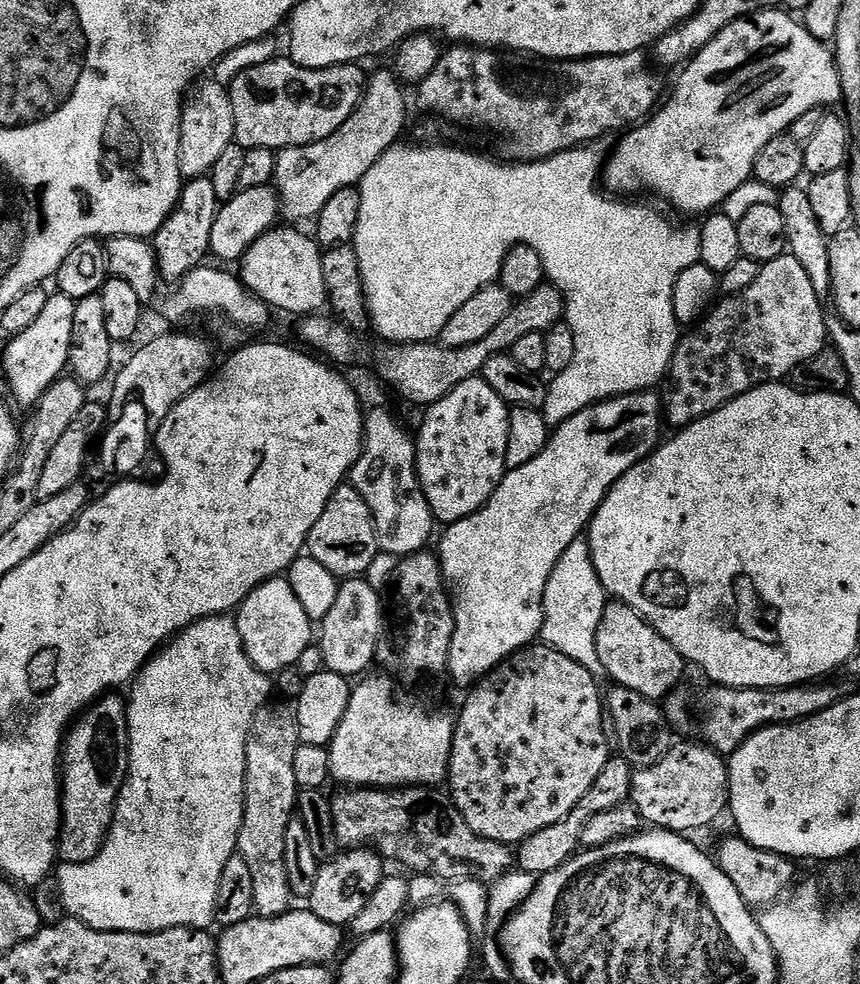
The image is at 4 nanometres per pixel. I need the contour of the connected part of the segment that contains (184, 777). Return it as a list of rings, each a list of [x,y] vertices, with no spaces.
[[[231,615],[207,616],[206,619],[192,624],[189,628],[184,628],[177,632],[147,664],[140,670],[139,676],[132,681],[130,691],[127,693],[126,703],[128,706],[128,773],[124,779],[122,790],[116,799],[116,809],[114,810],[114,818],[112,825],[108,831],[108,837],[105,838],[104,844],[100,847],[100,853],[90,862],[82,862],[81,864],[65,864],[61,863],[58,868],[58,876],[60,872],[60,900],[64,903],[64,908],[69,917],[73,920],[81,920],[86,926],[90,926],[94,930],[102,930],[103,932],[161,932],[162,930],[170,930],[171,928],[202,928],[211,929],[214,924],[214,898],[218,898],[218,881],[222,878],[222,866],[226,866],[226,862],[230,862],[232,856],[237,855],[238,845],[240,843],[240,831],[242,830],[242,818],[244,817],[244,787],[246,786],[246,750],[248,749],[248,735],[252,729],[254,718],[258,714],[260,708],[265,707],[269,703],[268,695],[272,692],[272,684],[269,673],[260,672],[252,663],[246,654],[246,650],[242,646],[242,634],[238,634],[238,626],[235,619]]]

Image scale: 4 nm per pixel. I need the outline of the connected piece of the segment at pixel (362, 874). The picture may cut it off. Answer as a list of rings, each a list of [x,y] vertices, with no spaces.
[[[356,846],[344,851],[321,863],[320,873],[314,882],[314,890],[307,896],[306,904],[313,914],[322,918],[322,922],[348,926],[358,914],[358,910],[366,906],[372,891],[383,882],[386,864],[380,853],[368,846]]]

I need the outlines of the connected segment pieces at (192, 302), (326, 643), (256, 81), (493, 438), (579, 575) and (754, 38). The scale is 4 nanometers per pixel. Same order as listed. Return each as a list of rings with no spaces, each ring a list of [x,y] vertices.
[[[201,266],[188,272],[180,283],[175,285],[164,296],[160,304],[160,312],[168,320],[188,320],[199,312],[213,312],[216,316],[225,316],[228,322],[241,330],[249,328],[252,332],[260,332],[274,317],[273,309],[266,301],[258,298],[245,286],[235,271],[223,272],[220,268]]]
[[[348,578],[341,583],[330,614],[318,628],[318,647],[327,671],[360,678],[371,669],[368,667],[373,667],[378,642],[386,632],[386,608],[380,605],[379,595],[378,589],[364,578]]]
[[[290,58],[284,60],[268,60],[265,64],[252,64],[244,68],[232,84],[227,85],[228,97],[234,106],[234,126],[236,127],[235,143],[250,148],[293,148],[306,146],[314,142],[322,142],[330,138],[354,114],[354,110],[364,97],[366,72],[359,63],[335,64],[329,68],[303,68]]]
[[[480,376],[454,386],[446,398],[434,402],[423,413],[420,433],[414,436],[416,445],[416,475],[424,492],[433,517],[447,526],[474,514],[494,494],[494,490],[506,475],[506,438],[508,437],[508,414],[510,408]]]
[[[587,539],[570,542],[562,558],[558,558],[558,566],[554,566],[550,582],[546,582],[544,625],[540,628],[539,639],[549,648],[578,662],[578,666],[586,666],[586,670],[593,674],[603,673],[604,667],[598,658],[596,635],[598,622],[602,622],[602,614],[609,602],[610,597],[598,578],[598,570],[594,570]]]
[[[779,7],[764,8],[761,12],[755,12],[730,22],[730,26],[726,26],[726,30],[719,32],[697,56],[692,57],[687,64],[683,65],[680,74],[681,76],[676,80],[676,93],[669,100],[667,97],[653,111],[652,115],[647,117],[638,127],[624,134],[629,134],[629,136],[621,135],[619,137],[619,139],[621,138],[620,145],[613,150],[612,157],[609,160],[607,157],[606,167],[602,172],[602,184],[612,194],[628,194],[624,192],[640,192],[643,188],[649,188],[650,191],[657,192],[670,207],[677,208],[678,211],[685,212],[688,216],[696,216],[699,212],[708,214],[713,210],[719,209],[716,207],[723,200],[730,199],[747,180],[751,181],[758,154],[765,149],[766,144],[771,139],[785,135],[791,129],[792,123],[798,118],[802,118],[802,114],[806,114],[806,110],[811,108],[827,109],[829,107],[828,104],[839,105],[842,100],[840,83],[838,82],[838,70],[836,69],[836,57],[833,49],[825,41],[818,40],[807,32],[804,29],[803,23],[795,15],[789,14]]]

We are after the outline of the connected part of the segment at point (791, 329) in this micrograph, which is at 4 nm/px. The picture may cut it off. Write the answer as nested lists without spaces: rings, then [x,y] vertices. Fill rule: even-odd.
[[[785,254],[767,261],[761,267],[757,280],[747,290],[742,290],[742,294],[737,296],[724,296],[689,331],[693,332],[689,336],[687,333],[677,344],[676,353],[672,355],[672,365],[666,373],[668,393],[663,393],[662,396],[663,419],[667,423],[669,420],[673,429],[679,430],[746,394],[759,384],[771,384],[791,377],[792,371],[799,364],[815,358],[819,352],[825,351],[829,343],[824,307],[814,292],[809,275],[802,270],[797,258]]]

